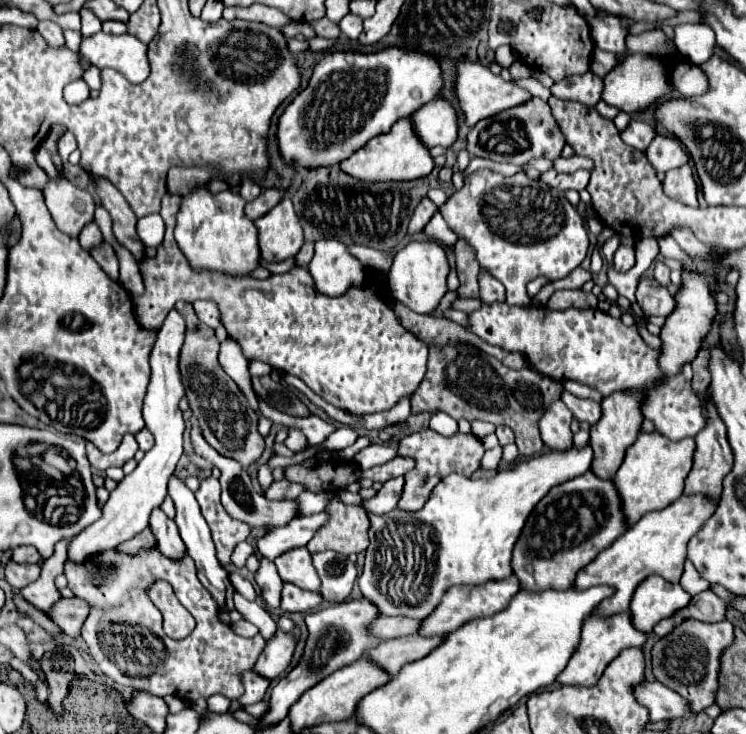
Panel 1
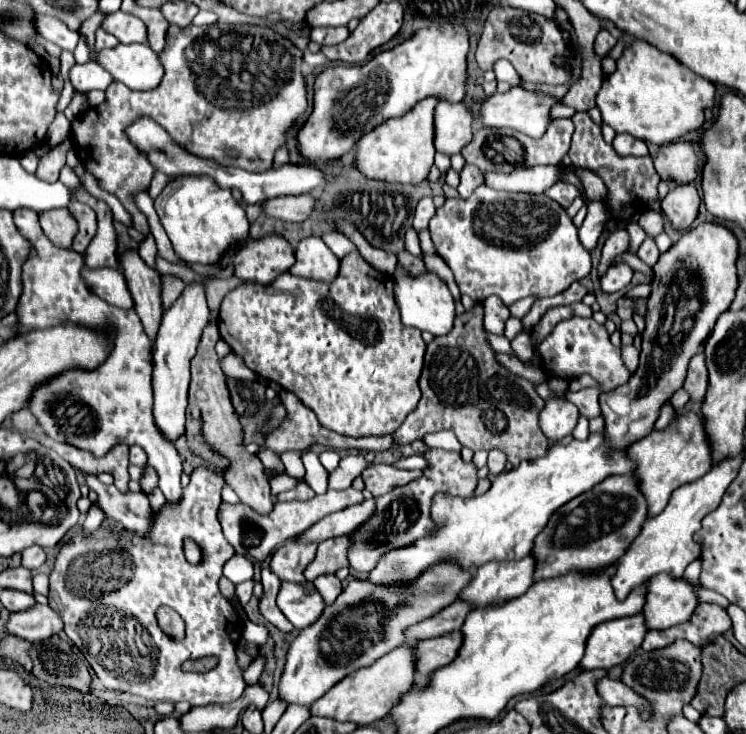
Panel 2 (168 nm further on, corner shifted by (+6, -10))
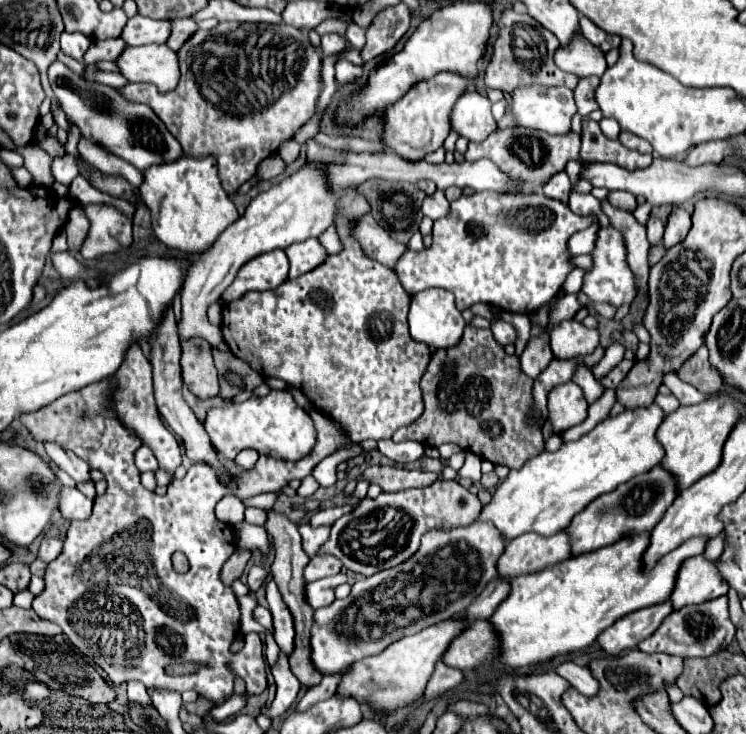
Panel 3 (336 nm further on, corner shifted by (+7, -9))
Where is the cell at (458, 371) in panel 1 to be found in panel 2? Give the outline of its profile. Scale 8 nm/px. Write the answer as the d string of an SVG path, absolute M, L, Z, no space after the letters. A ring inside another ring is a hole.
M477 303L471 311L465 311L455 317L453 331L449 335L435 337L425 351L425 367L419 379L419 387L423 391L423 397L413 413L407 415L405 423L395 431L395 443L411 443L413 439L421 439L427 433L449 429L457 435L461 445L471 447L473 451L489 451L493 447L499 447L507 453L507 461L517 467L525 459L537 459L547 453L549 441L545 439L543 431L539 429L539 413L545 407L545 401L537 395L535 385L529 381L509 373L505 367L501 367L495 359L493 349L485 341L483 333L483 307Z

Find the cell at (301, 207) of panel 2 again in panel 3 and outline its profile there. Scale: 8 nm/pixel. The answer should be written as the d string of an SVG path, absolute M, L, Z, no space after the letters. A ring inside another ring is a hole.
M370 214L356 222L354 236L358 238L368 258L382 262L388 268L394 268L398 258L406 252L406 246L402 242L396 242Z

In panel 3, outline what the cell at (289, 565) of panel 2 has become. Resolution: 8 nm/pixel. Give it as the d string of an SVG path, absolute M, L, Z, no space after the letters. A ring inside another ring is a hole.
M302 524L300 528L300 534L302 534L302 548L304 552L312 558L316 554L316 550L328 540L328 526L310 526L310 524Z

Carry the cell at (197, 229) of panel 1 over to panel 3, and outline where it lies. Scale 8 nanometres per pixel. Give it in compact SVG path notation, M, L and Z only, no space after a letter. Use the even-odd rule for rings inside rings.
M180 156L176 162L156 164L144 172L140 198L150 208L152 230L160 242L182 254L202 254L236 218L236 206L218 180L218 164L214 156L192 158Z

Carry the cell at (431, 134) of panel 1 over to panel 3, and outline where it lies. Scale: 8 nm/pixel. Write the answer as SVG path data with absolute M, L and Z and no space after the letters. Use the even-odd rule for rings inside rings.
M476 90L462 94L450 114L452 130L460 136L482 142L492 130L496 130L496 120L492 118L492 102L486 96L480 96Z

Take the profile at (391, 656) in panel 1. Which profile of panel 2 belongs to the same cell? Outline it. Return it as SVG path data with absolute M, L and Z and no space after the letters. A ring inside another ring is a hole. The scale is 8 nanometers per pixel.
M451 631L447 635L425 639L413 645L415 649L415 675L419 679L425 679L431 671L451 663L461 647L461 633Z

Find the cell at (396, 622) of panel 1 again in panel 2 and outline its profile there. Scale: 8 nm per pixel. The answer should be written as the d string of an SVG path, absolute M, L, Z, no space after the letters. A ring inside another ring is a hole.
M451 603L449 607L443 607L439 613L431 615L429 619L423 619L411 627L405 629L405 639L407 641L419 641L419 639L431 639L431 637L439 637L445 635L449 631L457 631L463 621L465 615L469 613L469 605L465 603Z

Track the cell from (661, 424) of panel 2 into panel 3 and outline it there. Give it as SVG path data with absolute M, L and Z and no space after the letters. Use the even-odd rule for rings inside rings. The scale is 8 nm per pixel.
M658 393L654 402L664 410L666 415L676 411L680 406L680 403L673 394L663 395Z

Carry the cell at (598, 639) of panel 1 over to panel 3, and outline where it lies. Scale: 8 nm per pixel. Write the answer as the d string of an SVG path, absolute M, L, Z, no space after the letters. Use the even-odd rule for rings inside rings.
M662 602L660 606L648 606L648 610L636 610L628 618L620 618L616 626L604 630L598 638L602 650L618 656L626 650L636 648L642 640L650 638L658 630L662 620L672 612L672 602Z

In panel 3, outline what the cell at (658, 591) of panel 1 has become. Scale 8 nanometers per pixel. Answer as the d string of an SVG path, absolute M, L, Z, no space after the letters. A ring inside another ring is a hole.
M694 556L682 564L670 602L674 604L674 610L678 610L682 606L714 600L728 590L730 586L720 578L716 562L706 556Z

